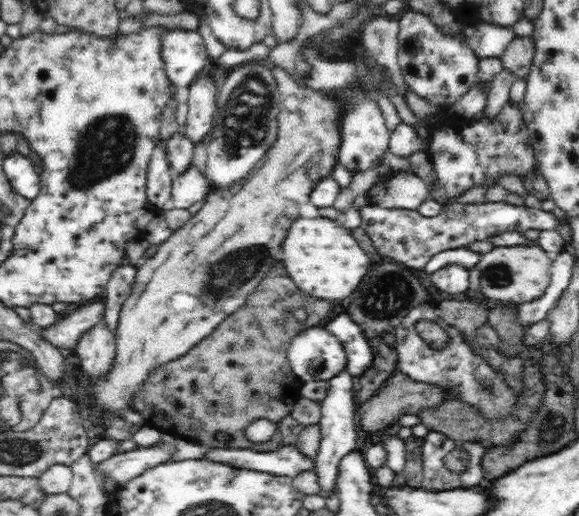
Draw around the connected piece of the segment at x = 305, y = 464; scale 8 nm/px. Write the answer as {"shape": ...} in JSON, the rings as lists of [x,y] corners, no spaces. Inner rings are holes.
{"shape":[[[283,445],[271,453],[257,453],[250,449],[209,448],[205,450],[203,460],[290,477],[314,468],[314,462],[305,459],[295,445]]]}

